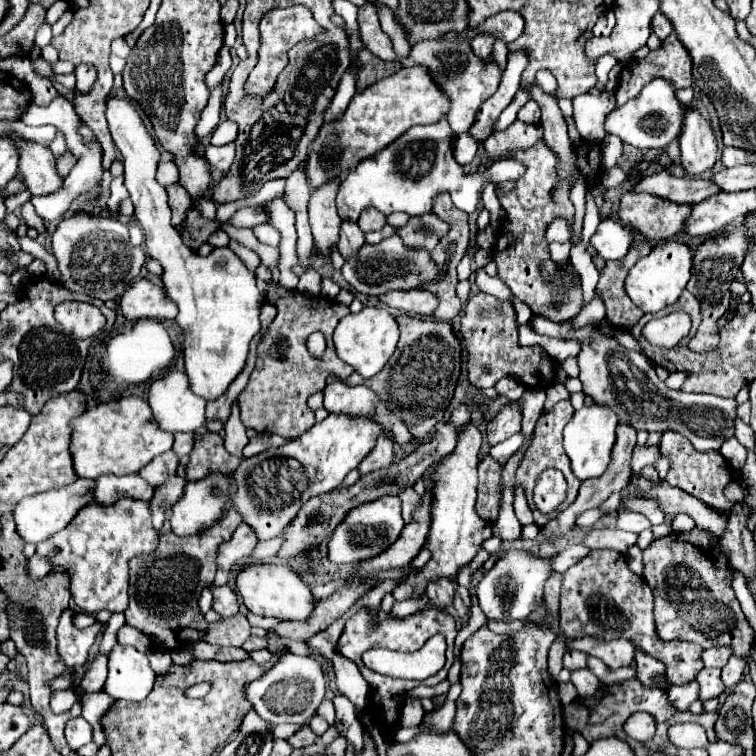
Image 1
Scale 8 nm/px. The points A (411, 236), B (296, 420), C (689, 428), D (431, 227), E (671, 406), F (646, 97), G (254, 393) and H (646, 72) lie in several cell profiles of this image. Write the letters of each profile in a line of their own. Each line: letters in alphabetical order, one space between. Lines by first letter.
A D
B G
C E
F
H

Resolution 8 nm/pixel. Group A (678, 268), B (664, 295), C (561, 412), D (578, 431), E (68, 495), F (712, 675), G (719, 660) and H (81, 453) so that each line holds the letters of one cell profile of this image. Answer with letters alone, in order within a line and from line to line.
A B
C
D
E
F
G
H

